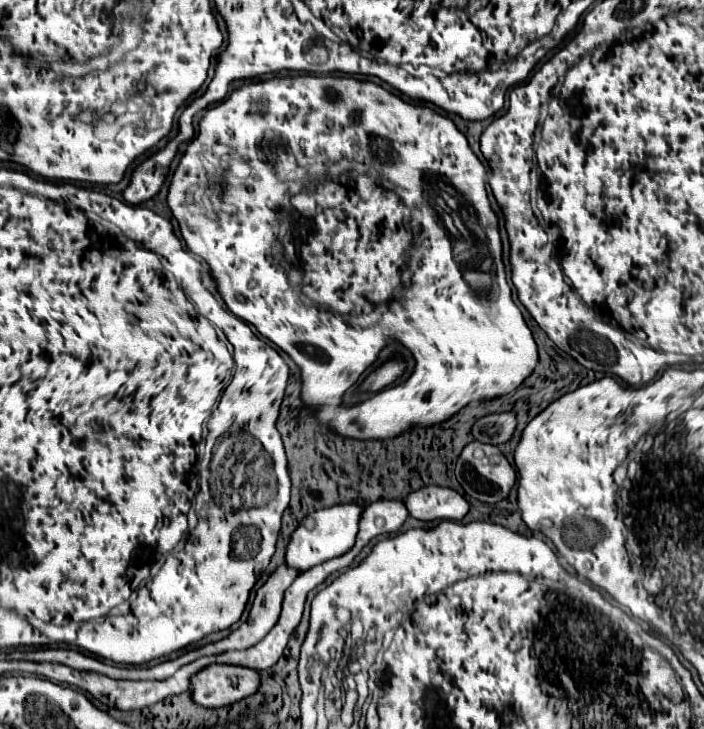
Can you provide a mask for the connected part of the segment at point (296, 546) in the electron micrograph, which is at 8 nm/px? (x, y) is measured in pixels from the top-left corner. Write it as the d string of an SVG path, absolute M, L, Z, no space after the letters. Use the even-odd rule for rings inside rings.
M336 504L332 508L322 508L308 514L290 538L290 544L286 548L286 564L300 568L304 572L314 564L320 564L324 560L330 560L348 552L354 546L362 510L364 508L358 504Z

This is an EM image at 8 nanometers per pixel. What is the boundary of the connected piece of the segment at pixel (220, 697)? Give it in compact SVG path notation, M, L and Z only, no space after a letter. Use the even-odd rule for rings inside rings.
M210 664L192 678L190 688L200 706L222 708L252 696L260 688L260 674L244 666Z

